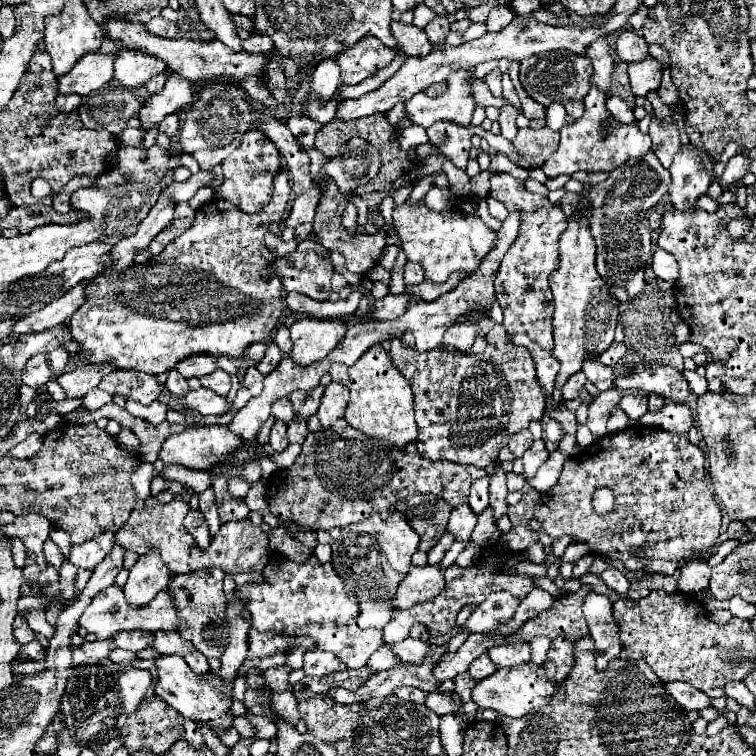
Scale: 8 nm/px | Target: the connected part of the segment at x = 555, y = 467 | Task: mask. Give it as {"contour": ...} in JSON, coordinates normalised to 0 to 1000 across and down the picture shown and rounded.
{"contour":[[[731,598],[729,603],[726,603],[726,608],[716,616],[716,622],[710,624],[710,630],[708,632],[694,632],[694,638],[702,643],[702,646],[708,646],[708,648],[713,648],[713,651],[726,651],[729,648],[729,643],[737,638],[737,632],[739,632],[739,627],[742,627],[742,616],[745,616],[745,611],[750,608],[753,603],[747,603],[745,598]]]}

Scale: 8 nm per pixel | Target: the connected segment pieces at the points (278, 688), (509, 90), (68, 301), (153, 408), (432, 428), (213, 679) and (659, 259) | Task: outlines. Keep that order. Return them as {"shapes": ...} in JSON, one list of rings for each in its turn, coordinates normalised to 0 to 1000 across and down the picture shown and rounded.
{"shapes":[[[[382,881],[356,884],[356,886],[351,889],[351,899],[358,905],[358,910],[361,910],[364,915],[374,915],[374,913],[380,913],[380,907],[382,907],[382,889],[385,889]]],[[[665,98],[665,130],[668,130],[668,132],[673,132],[676,138],[681,138],[681,140],[687,143],[684,122],[681,122],[681,116],[679,116],[679,111],[676,111],[676,103],[673,103],[673,98]]],[[[110,370],[104,373],[99,381],[94,381],[91,386],[86,386],[83,392],[78,392],[75,397],[70,397],[67,402],[62,402],[57,410],[38,415],[38,418],[28,418],[17,434],[17,442],[36,442],[36,439],[54,439],[62,434],[70,434],[81,426],[89,426],[102,407],[114,397],[112,380],[120,370]]],[[[171,529],[171,532],[165,534],[165,542],[168,542],[171,548],[176,548],[179,553],[194,556],[194,558],[200,558],[200,561],[213,561],[213,558],[218,558],[221,534],[213,532],[213,529],[205,529],[205,532],[200,532],[197,537],[189,537],[189,534],[184,534],[181,529]]],[[[644,429],[642,450],[644,463],[640,471],[594,466],[585,459],[554,466],[536,460],[528,447],[517,450],[515,474],[546,513],[546,540],[554,563],[552,595],[557,603],[644,619],[657,611],[657,601],[671,590],[676,574],[697,566],[702,556],[716,556],[721,545],[721,524],[713,519],[713,508],[708,508],[708,479],[702,476],[702,466],[676,455],[676,444],[671,444],[671,437],[665,437],[663,429]]],[[[306,788],[300,794],[300,815],[298,823],[303,828],[303,849],[290,870],[292,884],[287,889],[279,889],[274,894],[261,894],[253,889],[253,884],[245,878],[242,870],[237,868],[213,868],[205,873],[208,886],[210,886],[210,899],[205,907],[205,915],[210,923],[216,923],[226,937],[242,944],[242,950],[274,958],[284,974],[300,968],[308,960],[308,944],[306,944],[306,926],[308,926],[308,899],[313,897],[316,878],[327,870],[327,839],[332,825],[321,817],[321,794],[316,788]]],[[[866,328],[861,352],[864,352],[864,360],[869,362],[869,368],[877,368],[885,376],[893,376],[896,362],[898,362],[898,352],[896,352],[896,344],[888,333],[882,333],[877,328]]]]}

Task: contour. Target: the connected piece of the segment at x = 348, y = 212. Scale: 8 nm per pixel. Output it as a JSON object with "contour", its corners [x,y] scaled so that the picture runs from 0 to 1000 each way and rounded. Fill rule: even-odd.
{"contour":[[[462,270],[456,275],[456,283],[451,286],[451,296],[462,310],[472,310],[472,280],[470,280],[470,270]]]}

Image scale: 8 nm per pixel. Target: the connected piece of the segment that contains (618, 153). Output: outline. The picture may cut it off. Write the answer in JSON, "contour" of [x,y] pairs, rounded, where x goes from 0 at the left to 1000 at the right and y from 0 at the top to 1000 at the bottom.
{"contour":[[[782,114],[771,135],[774,135],[774,151],[761,164],[747,164],[742,169],[739,196],[716,220],[724,235],[733,237],[742,230],[758,230],[763,225],[811,228],[813,222],[819,222],[819,217],[827,217],[829,212],[843,206],[853,206],[861,198],[861,183],[845,172],[843,161],[824,164],[811,156],[811,151],[800,140],[803,124],[798,119]]]}

